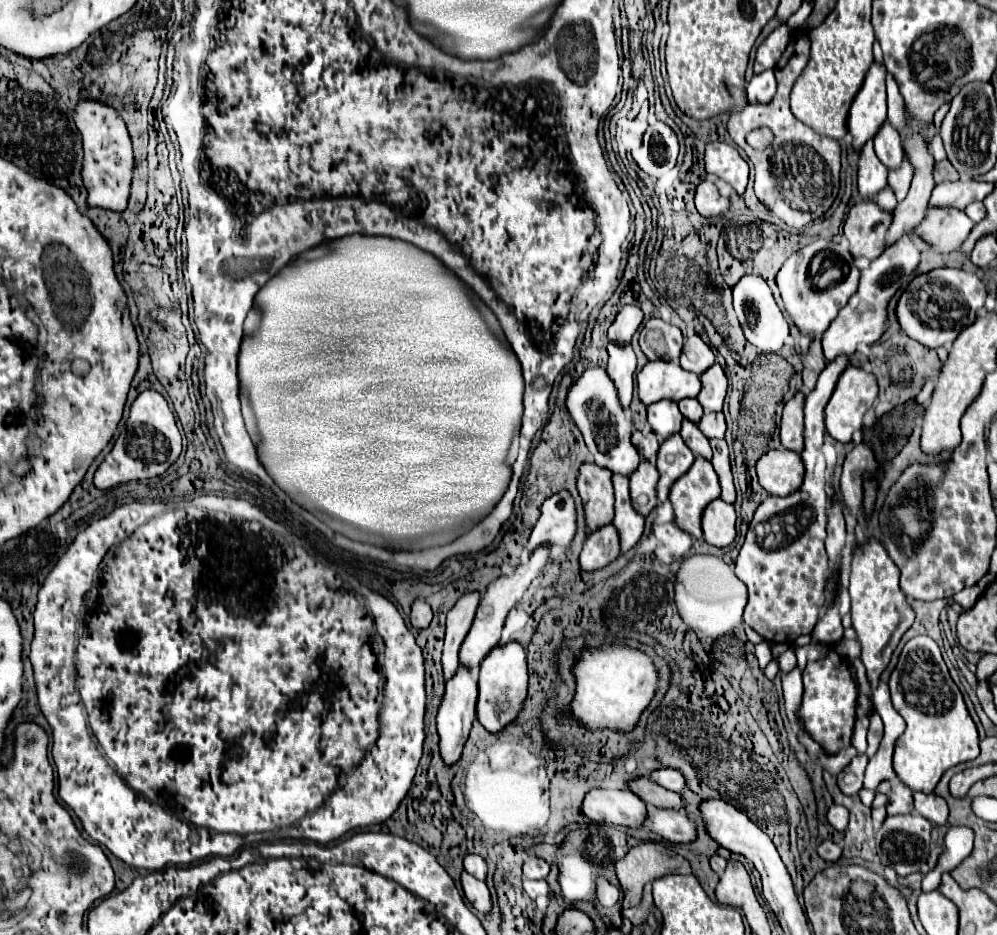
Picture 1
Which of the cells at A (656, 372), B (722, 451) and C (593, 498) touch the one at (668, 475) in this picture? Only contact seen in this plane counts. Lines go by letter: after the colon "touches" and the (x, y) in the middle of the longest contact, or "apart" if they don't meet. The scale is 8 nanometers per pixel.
A: apart
B: apart
C: apart

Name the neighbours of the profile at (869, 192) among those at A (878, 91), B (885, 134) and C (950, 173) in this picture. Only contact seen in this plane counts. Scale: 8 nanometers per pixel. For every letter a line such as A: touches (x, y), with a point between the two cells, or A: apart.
A: touches (864, 143)
B: touches (877, 155)
C: apart

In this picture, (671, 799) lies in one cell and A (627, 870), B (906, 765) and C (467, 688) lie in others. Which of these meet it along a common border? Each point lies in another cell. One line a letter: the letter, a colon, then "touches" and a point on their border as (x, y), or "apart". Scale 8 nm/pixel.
A: apart
B: apart
C: apart

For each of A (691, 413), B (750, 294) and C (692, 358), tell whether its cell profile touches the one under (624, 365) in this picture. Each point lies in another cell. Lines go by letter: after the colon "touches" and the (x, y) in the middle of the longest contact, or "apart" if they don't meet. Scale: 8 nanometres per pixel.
A: apart
B: apart
C: apart

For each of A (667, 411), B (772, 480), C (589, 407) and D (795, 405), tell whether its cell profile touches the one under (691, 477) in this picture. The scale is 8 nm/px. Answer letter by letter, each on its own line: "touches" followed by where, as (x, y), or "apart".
A: apart
B: apart
C: apart
D: apart

